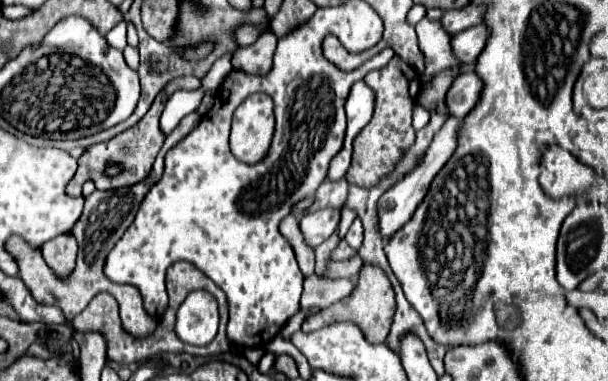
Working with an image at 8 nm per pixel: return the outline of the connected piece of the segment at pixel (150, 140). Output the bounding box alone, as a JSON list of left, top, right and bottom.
[65,79,201,197]

